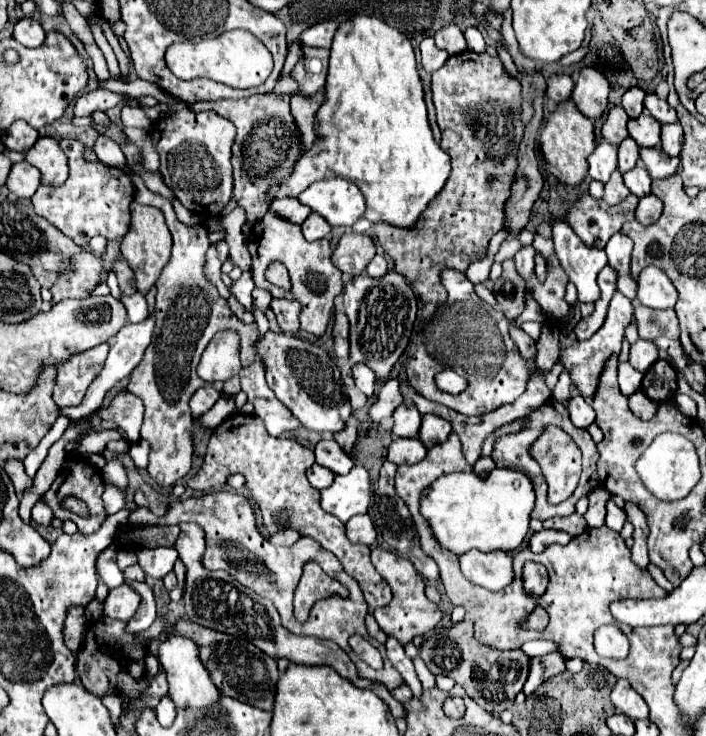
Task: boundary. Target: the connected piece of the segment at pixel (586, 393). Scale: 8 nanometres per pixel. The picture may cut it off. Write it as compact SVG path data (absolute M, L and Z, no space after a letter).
M617 291L611 299L609 313L607 313L607 319L605 319L603 327L591 339L579 341L573 347L567 347L567 349L561 351L559 357L561 357L563 365L571 371L571 381L583 393L583 397L595 397L595 391L599 389L599 377L601 377L607 361L621 351L621 341L623 341L623 335L625 335L625 327L631 321L633 321L633 303Z

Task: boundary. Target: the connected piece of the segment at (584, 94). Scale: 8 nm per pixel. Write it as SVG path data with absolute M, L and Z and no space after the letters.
M587 67L579 73L577 85L573 89L573 103L577 109L589 117L591 121L597 121L603 111L607 109L607 95L609 95L609 81L607 77L597 71L595 67Z

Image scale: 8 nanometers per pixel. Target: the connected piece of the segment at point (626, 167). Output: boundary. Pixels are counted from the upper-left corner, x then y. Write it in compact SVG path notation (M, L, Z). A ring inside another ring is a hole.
M627 137L619 145L619 167L617 169L621 173L627 173L637 165L637 159L639 159L639 145L631 137Z

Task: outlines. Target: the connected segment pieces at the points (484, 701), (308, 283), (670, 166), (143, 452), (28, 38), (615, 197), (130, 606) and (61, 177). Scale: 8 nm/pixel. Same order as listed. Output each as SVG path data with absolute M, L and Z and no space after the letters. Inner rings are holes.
M461 621L443 633L429 635L419 655L433 673L445 673L451 679L455 679L455 683L459 683L475 703L479 703L487 711L493 711L493 715L511 709L515 695L525 685L527 667L529 667L529 657L521 649L499 651L481 645L473 637L471 621Z
M267 211L263 215L263 219L257 223L259 231L253 235L251 239L251 257L253 257L253 281L259 289L265 289L272 297L293 299L299 301L303 311L301 311L301 327L309 333L313 333L315 337L321 337L327 329L327 323L331 319L331 311L333 311L333 301L335 297L343 291L343 281L341 281L341 271L331 263L331 243L329 239L321 239L321 241L307 241L303 239L301 233L301 225L289 223L283 217ZM271 261L279 261L287 267L293 289L291 291L283 291L275 287L271 283L265 281L265 269Z
M659 147L641 149L641 161L645 163L651 179L665 179L679 171L679 157L669 157Z
M139 439L137 443L131 443L129 455L131 455L131 459L135 461L135 465L137 465L139 469L147 467L147 455L149 455L149 451L151 451L151 445L149 445L149 441L145 441L145 439Z
M23 17L15 25L13 39L19 41L21 45L25 45L25 47L39 47L43 43L43 39L45 39L45 31L43 31L39 19Z
M615 171L615 173L611 175L611 179L605 183L605 195L603 195L603 199L605 199L609 205L617 205L617 203L621 203L627 195L629 195L629 189L627 189L625 183L623 183L623 175L621 175L619 171Z
M123 583L121 587L109 591L109 595L103 603L103 609L105 609L103 613L105 613L105 617L127 621L137 611L139 601L141 601L139 593L129 583Z
M39 137L37 143L25 153L25 161L41 171L43 185L63 185L69 175L67 157L63 155L55 137Z

